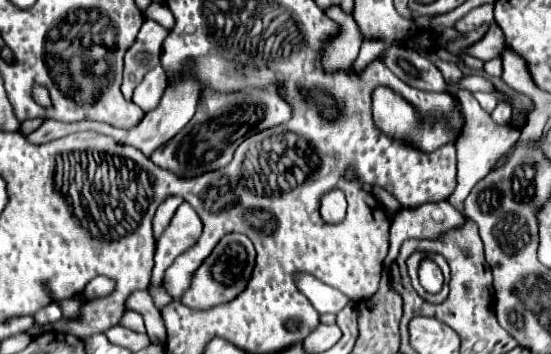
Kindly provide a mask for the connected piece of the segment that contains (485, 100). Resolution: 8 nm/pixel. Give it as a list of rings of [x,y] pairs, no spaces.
[[[477,92],[477,94],[475,94],[475,98],[477,98],[479,106],[481,106],[485,112],[493,112],[499,100],[507,100],[507,102],[509,102],[509,98],[507,98],[505,94],[501,94],[501,92],[491,92],[491,94],[483,94],[483,92]]]

